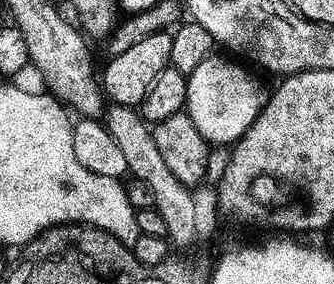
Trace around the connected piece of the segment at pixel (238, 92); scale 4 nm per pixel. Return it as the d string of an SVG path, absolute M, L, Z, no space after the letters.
M219 57L207 58L205 63L188 77L189 96L186 111L207 143L225 148L236 145L263 114L269 101L269 90L266 90L262 82L244 65L237 65Z

